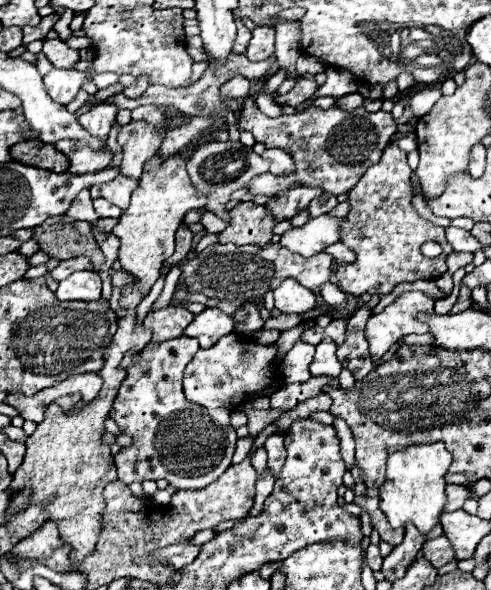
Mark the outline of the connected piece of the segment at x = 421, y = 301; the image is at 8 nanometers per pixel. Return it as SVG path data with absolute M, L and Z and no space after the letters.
M404 292L380 314L370 316L364 332L372 358L378 360L404 334L426 334L428 326L420 326L416 322L416 314L432 312L434 302L436 300L424 292Z

